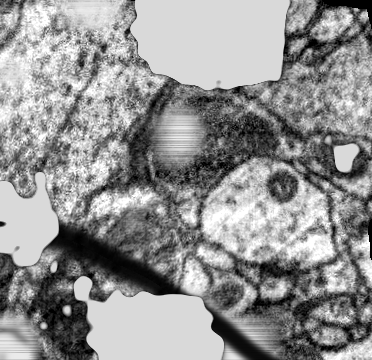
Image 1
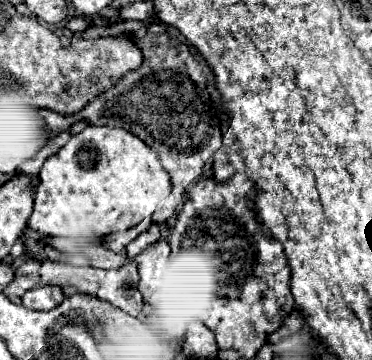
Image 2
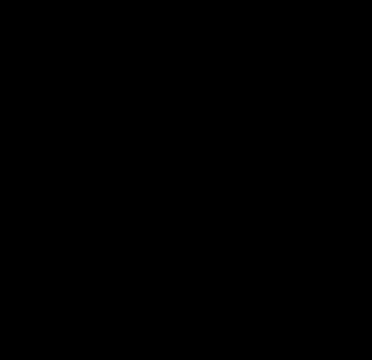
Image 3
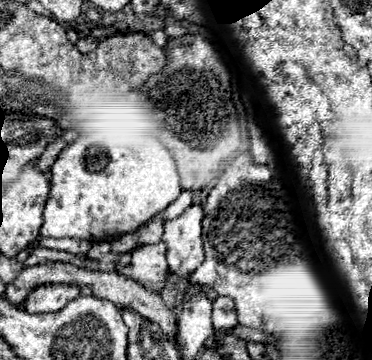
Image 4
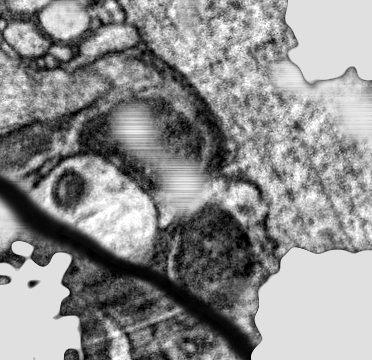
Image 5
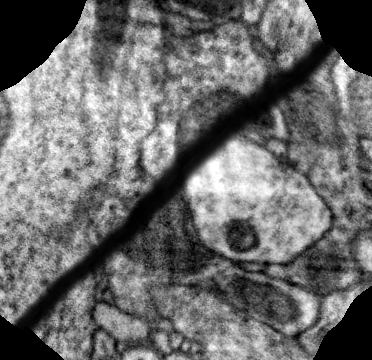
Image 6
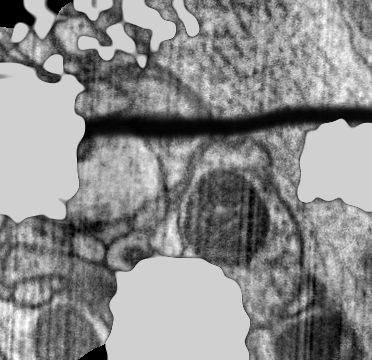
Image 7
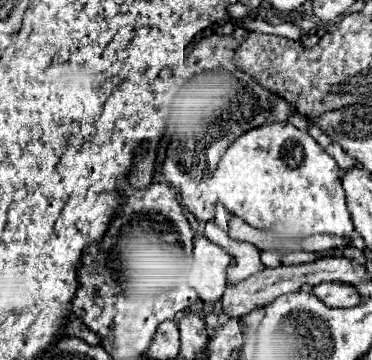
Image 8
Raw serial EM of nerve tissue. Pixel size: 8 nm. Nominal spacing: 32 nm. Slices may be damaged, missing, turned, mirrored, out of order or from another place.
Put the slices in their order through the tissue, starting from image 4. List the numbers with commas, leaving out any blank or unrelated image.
4, 8, 2, 7, 1, 5, 6

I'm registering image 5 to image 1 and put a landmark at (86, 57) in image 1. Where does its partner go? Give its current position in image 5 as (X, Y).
(274, 56)

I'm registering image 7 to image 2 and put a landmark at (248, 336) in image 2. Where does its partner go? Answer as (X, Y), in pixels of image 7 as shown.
(257, 304)

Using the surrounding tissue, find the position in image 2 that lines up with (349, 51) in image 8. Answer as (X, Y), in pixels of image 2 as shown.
(30, 52)

